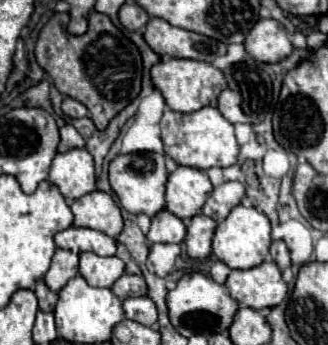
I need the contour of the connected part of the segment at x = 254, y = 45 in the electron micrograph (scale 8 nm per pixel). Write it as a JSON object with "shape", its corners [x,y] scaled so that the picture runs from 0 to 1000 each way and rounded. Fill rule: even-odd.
{"shape":[[[787,58],[744,116],[750,151],[787,180],[854,180],[890,151],[866,75],[841,58]]]}

